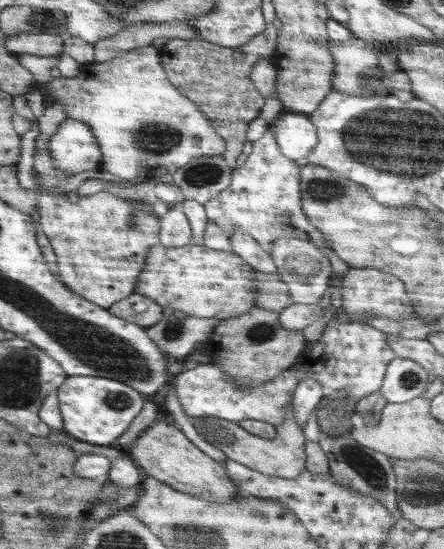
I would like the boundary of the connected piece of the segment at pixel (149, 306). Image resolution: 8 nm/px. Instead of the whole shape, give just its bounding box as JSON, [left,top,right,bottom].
[107,293,165,328]

